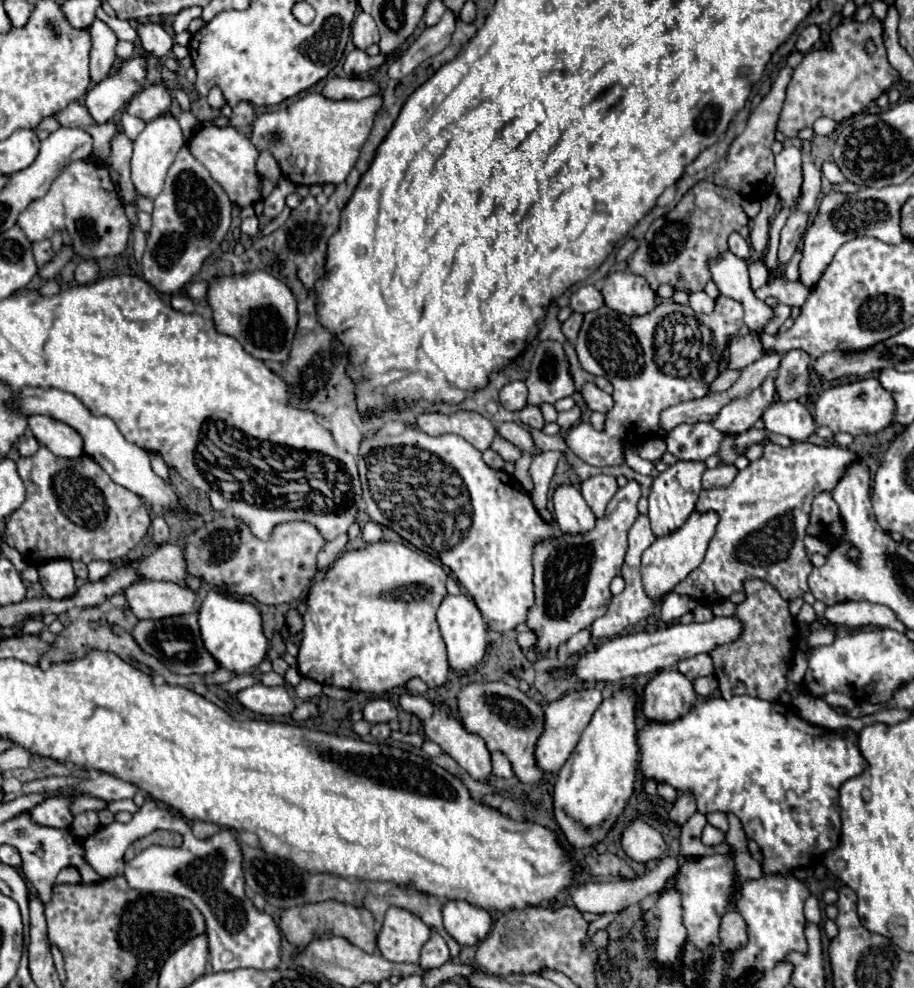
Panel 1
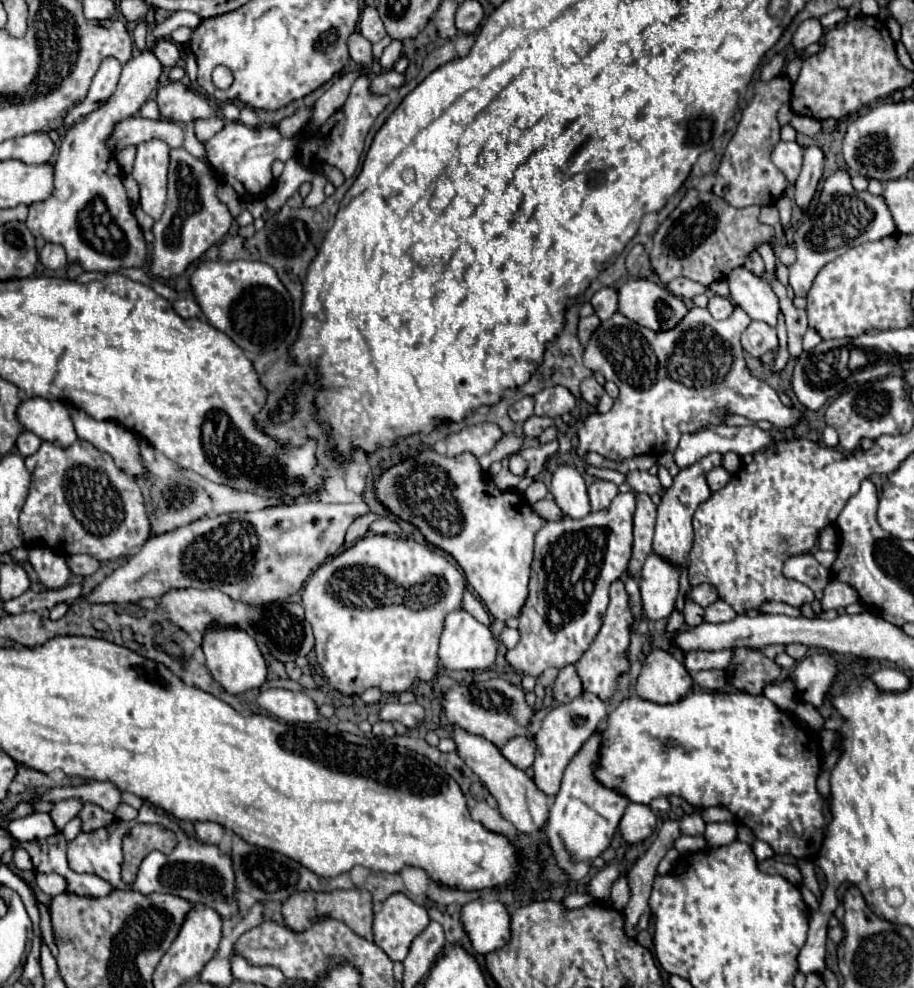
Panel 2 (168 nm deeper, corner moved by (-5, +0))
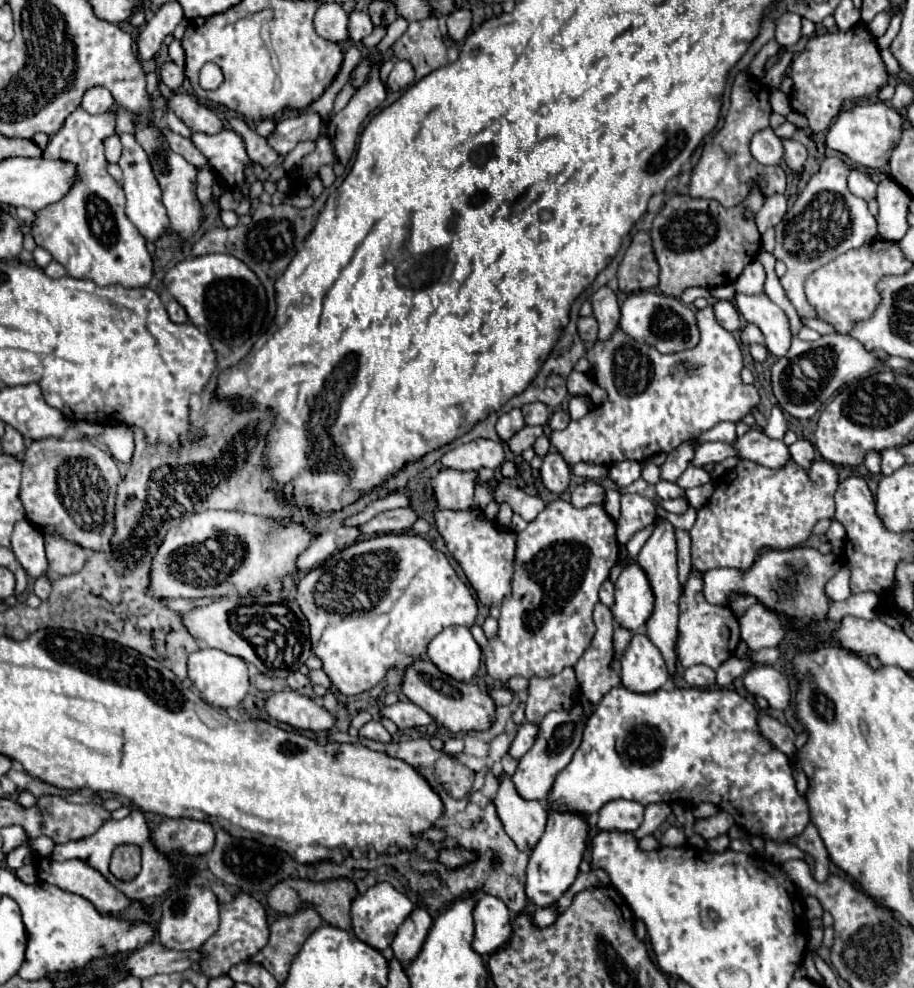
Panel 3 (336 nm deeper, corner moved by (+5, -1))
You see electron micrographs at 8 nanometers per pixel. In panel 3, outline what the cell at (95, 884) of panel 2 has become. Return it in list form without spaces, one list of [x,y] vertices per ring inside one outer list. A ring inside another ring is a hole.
[[[41,858],[37,868],[43,882],[87,898],[99,912],[119,912],[131,904],[127,896],[81,860],[55,862],[51,858]]]

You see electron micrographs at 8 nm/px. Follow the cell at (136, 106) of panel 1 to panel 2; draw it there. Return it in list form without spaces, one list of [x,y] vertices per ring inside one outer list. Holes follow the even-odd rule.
[[[169,83],[157,91],[157,103],[161,117],[171,119],[175,123],[187,123],[195,119],[209,119],[215,117],[213,107],[207,103],[205,97],[193,93],[183,83]]]

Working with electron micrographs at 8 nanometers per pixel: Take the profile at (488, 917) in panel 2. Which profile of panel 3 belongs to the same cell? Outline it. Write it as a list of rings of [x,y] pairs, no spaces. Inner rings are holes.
[[[481,894],[473,908],[473,920],[473,950],[477,954],[493,954],[507,944],[511,936],[511,918],[507,906],[499,898],[491,894]]]

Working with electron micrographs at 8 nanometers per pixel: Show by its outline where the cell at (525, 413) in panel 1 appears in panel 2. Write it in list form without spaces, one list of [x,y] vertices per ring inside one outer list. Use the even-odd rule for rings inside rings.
[[[533,415],[533,417],[529,417],[529,419],[523,423],[523,435],[525,435],[525,437],[531,437],[531,439],[537,439],[537,437],[541,435],[541,431],[547,429],[547,427],[551,427],[551,425],[553,425],[553,419]]]

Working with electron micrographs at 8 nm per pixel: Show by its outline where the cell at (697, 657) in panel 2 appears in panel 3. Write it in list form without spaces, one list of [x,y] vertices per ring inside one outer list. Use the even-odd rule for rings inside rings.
[[[691,572],[681,602],[679,602],[679,642],[677,642],[677,658],[687,666],[705,664],[717,670],[725,660],[729,660],[735,654],[735,648],[739,644],[739,622],[731,608],[727,606],[713,606],[703,598],[701,592],[701,574]],[[733,642],[733,646],[731,646]]]

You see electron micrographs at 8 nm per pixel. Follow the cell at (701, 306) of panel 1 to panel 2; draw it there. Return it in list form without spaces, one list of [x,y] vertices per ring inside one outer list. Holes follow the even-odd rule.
[[[711,295],[709,297],[709,307],[711,315],[715,319],[727,319],[733,313],[733,303],[729,297],[719,297],[719,295]]]

